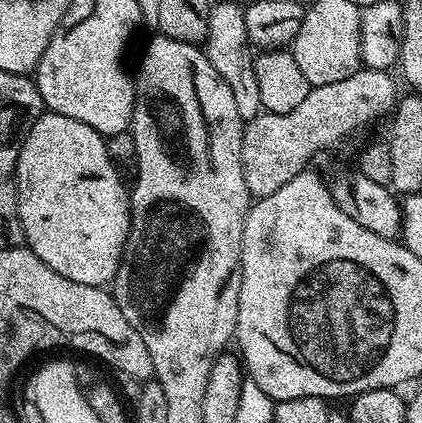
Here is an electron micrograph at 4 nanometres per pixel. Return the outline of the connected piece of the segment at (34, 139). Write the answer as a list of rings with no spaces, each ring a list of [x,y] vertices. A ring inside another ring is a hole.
[[[45,112],[30,128],[16,161],[16,199],[20,205],[20,223],[27,249],[50,264],[54,272],[77,284],[107,287],[113,281],[124,258],[124,245],[132,226],[130,190],[110,160],[105,135],[82,120]]]

